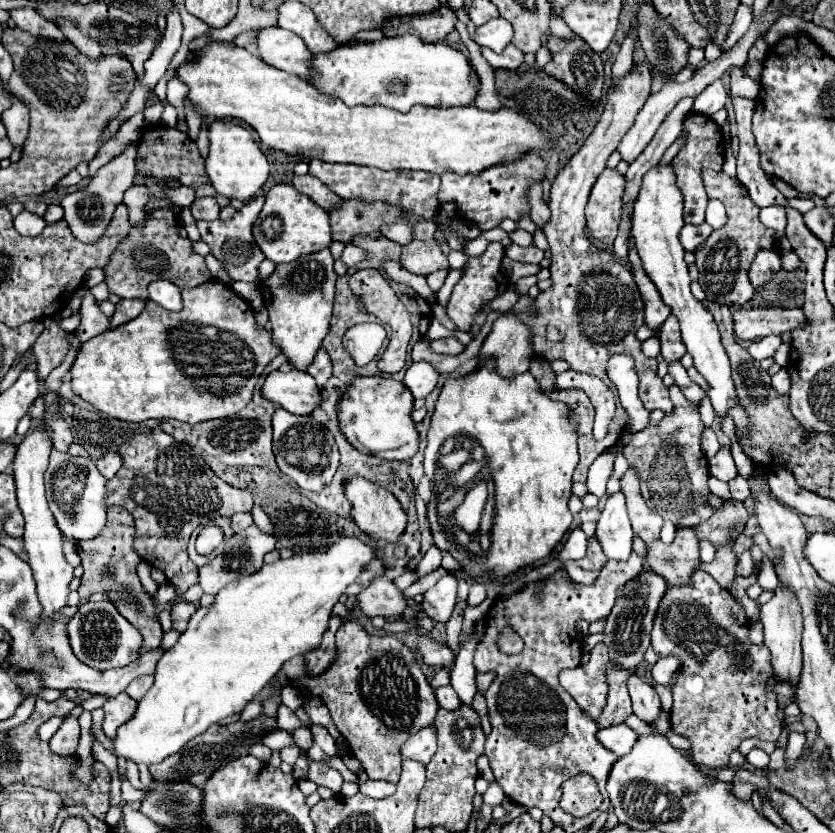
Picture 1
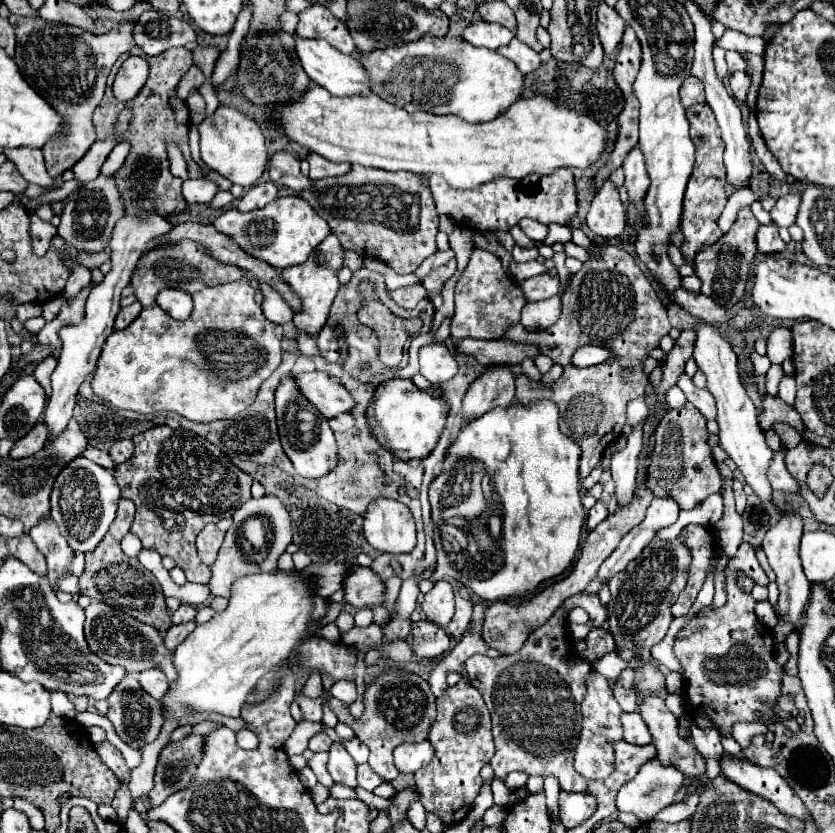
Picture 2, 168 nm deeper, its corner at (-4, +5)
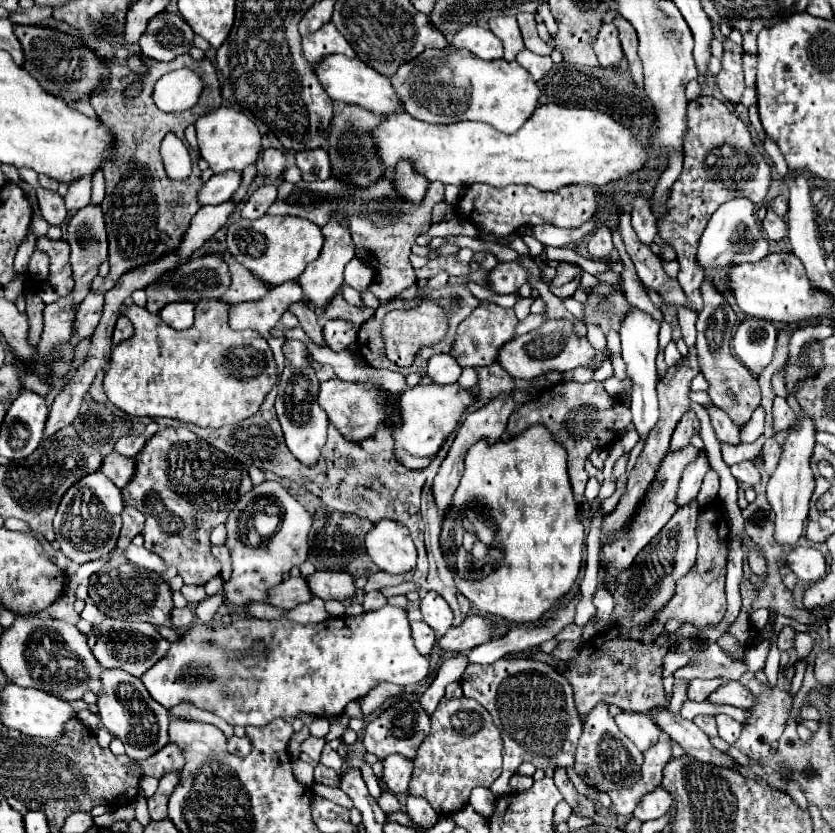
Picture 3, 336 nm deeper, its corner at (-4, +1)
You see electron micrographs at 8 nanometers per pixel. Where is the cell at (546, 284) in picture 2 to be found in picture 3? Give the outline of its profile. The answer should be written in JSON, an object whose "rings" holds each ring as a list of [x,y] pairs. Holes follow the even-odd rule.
{"rings":[[[559,261],[559,267],[555,271],[555,277],[551,281],[551,285],[563,285],[563,283],[569,283],[573,281],[575,277],[581,277],[583,275],[583,269],[575,263],[569,263],[569,261]]]}

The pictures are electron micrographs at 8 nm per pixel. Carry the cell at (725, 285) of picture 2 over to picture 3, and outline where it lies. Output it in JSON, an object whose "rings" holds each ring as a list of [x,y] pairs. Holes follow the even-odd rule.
{"rings":[[[703,281],[701,291],[703,291],[705,307],[703,307],[703,311],[699,313],[699,319],[697,319],[697,345],[695,345],[697,355],[699,355],[701,373],[709,381],[709,395],[711,395],[713,403],[719,409],[727,411],[727,415],[731,417],[731,421],[737,427],[743,427],[743,425],[747,425],[753,411],[761,403],[759,383],[753,379],[753,375],[749,375],[749,371],[739,363],[739,359],[735,359],[731,355],[735,311],[731,311],[729,303],[725,301],[725,297],[719,291],[715,291],[711,281]],[[731,395],[735,395],[735,397],[731,397]]]}

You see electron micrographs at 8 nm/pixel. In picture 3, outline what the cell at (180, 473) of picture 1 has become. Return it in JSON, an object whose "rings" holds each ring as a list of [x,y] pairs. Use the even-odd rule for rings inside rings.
{"rings":[[[167,427],[157,431],[147,441],[143,451],[135,457],[135,461],[137,461],[135,479],[131,479],[131,483],[121,493],[123,493],[125,505],[139,509],[147,519],[141,533],[145,537],[145,549],[157,553],[167,567],[175,567],[187,585],[205,585],[209,579],[217,577],[221,571],[221,563],[211,553],[209,535],[217,525],[225,523],[237,499],[253,487],[247,467],[231,459],[227,453],[215,449],[207,441],[199,439],[195,433],[191,433],[185,427],[179,427],[179,429]],[[195,515],[203,519],[203,523],[197,529],[191,527],[191,519],[195,519]]]}

